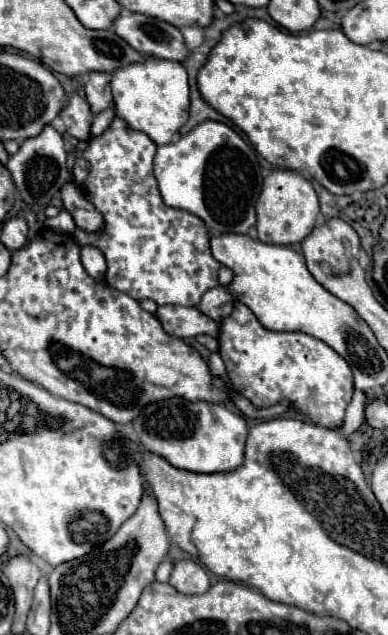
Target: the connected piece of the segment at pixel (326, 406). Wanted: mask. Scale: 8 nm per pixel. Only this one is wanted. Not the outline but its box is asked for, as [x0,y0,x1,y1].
[218,301,354,427]

